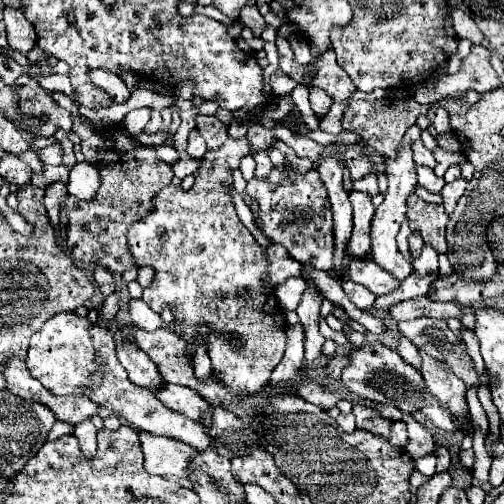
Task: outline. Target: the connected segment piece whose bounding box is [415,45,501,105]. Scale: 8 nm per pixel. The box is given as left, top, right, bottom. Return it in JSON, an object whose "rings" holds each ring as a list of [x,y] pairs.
{"rings":[[[483,45],[471,47],[471,53],[461,61],[461,67],[453,75],[441,75],[437,77],[437,83],[433,87],[417,89],[415,91],[415,101],[433,105],[445,97],[459,99],[463,97],[469,89],[477,93],[485,93],[491,89],[501,87],[501,81],[495,73],[495,69],[489,63],[491,51]]]}

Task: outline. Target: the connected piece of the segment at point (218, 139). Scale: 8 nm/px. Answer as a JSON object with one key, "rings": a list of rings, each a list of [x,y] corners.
{"rings":[[[199,115],[195,121],[197,131],[207,141],[207,149],[219,149],[227,139],[227,125],[223,125],[217,117],[203,117],[203,115]]]}

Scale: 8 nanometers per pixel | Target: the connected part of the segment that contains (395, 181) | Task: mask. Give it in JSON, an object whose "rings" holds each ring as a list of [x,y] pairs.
{"rings":[[[413,125],[407,129],[405,137],[403,137],[403,145],[399,147],[399,153],[395,159],[385,158],[385,173],[387,173],[387,179],[389,179],[389,189],[385,193],[385,201],[377,207],[375,211],[375,217],[373,217],[373,227],[371,227],[371,241],[373,241],[373,247],[371,247],[371,253],[373,253],[373,261],[387,269],[389,273],[393,273],[397,279],[405,279],[409,275],[415,273],[415,267],[405,261],[405,257],[399,253],[397,249],[397,243],[395,243],[395,237],[399,233],[399,227],[401,227],[401,221],[405,219],[405,211],[407,211],[407,197],[413,193],[415,185],[417,185],[417,173],[415,173],[415,162],[412,157],[411,145],[415,143],[415,139],[419,139],[421,135],[421,129],[419,125]]]}

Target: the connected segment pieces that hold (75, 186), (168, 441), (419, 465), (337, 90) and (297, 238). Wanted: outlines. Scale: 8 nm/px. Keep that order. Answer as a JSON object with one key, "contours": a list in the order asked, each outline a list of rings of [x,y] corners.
{"contours":[[[[77,163],[71,169],[69,175],[69,195],[75,195],[83,201],[91,201],[95,199],[95,193],[99,189],[99,169],[95,169],[95,165],[85,163]]],[[[139,433],[139,439],[145,453],[145,469],[151,475],[185,477],[185,469],[193,457],[191,445],[183,445],[173,437],[159,437],[151,433]]],[[[427,455],[427,457],[421,457],[419,461],[415,461],[415,469],[419,473],[423,473],[428,477],[433,476],[436,473],[436,459],[435,455]]],[[[333,48],[317,61],[317,77],[313,81],[313,87],[321,87],[337,101],[345,100],[357,91],[349,75],[335,63]]],[[[291,167],[289,175],[281,175],[279,169],[273,169],[267,179],[253,177],[247,183],[247,193],[259,201],[257,227],[267,239],[283,245],[289,255],[303,265],[323,271],[331,269],[335,247],[331,203],[317,169],[311,169],[307,175],[295,173]]]]}

